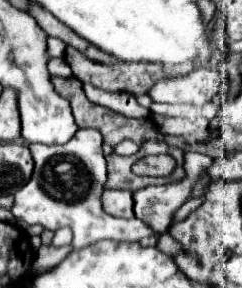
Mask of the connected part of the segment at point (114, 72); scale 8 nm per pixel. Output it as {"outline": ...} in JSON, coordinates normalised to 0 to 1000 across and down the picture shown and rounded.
{"outline":[[[277,163],[269,170],[269,212],[285,219],[302,260],[335,281],[335,288],[376,288],[409,309],[434,309],[434,316],[525,316],[525,323],[550,323],[550,330],[574,330],[574,323],[607,323],[616,302],[632,288],[649,288],[657,274],[682,274],[682,267],[731,267],[731,260],[764,260],[798,240],[789,219],[756,219],[756,226],[657,226],[657,219],[475,219],[475,226],[434,226],[434,219],[384,219],[376,205],[351,205],[351,191],[335,191],[310,163]]]}

